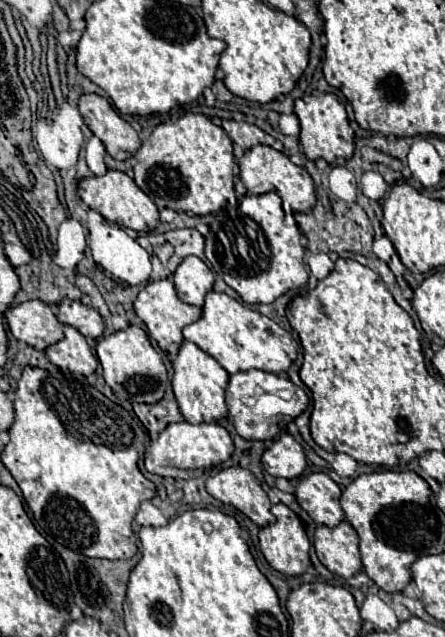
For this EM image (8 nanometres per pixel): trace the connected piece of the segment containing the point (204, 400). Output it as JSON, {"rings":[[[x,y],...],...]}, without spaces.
{"rings":[[[184,340],[172,366],[174,366],[172,388],[174,388],[178,408],[186,422],[202,424],[202,422],[214,422],[214,420],[226,416],[228,410],[226,410],[226,402],[224,402],[224,390],[228,386],[230,374],[210,354],[200,350],[194,342]]]}

